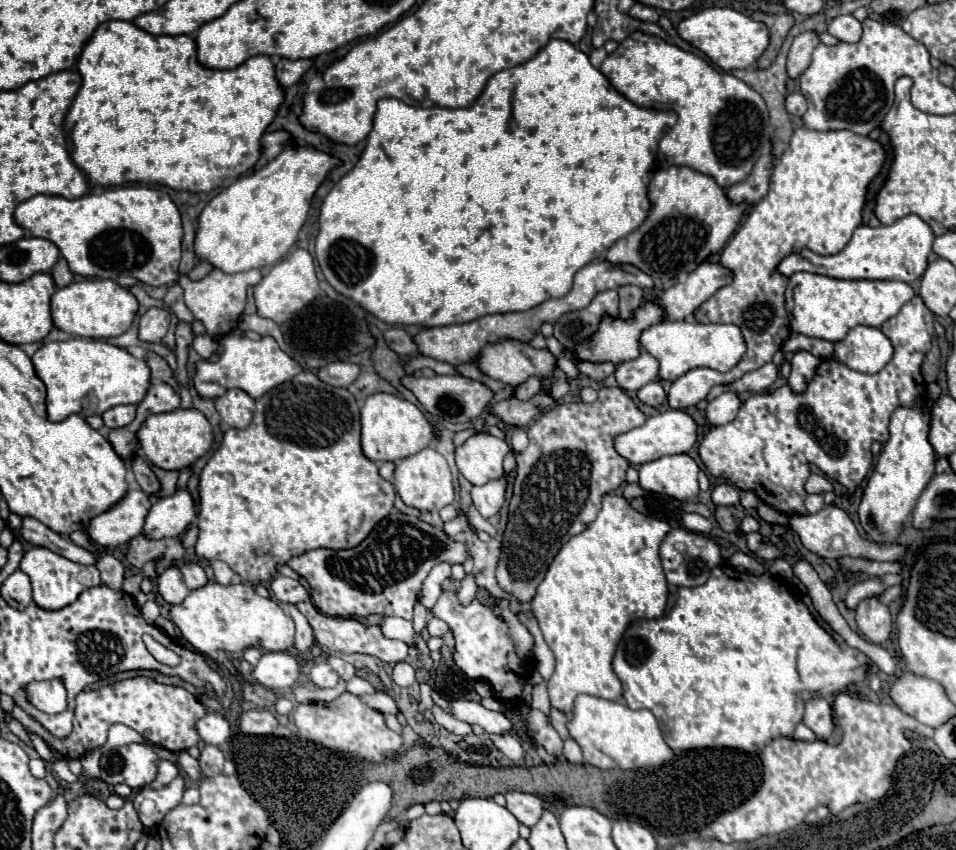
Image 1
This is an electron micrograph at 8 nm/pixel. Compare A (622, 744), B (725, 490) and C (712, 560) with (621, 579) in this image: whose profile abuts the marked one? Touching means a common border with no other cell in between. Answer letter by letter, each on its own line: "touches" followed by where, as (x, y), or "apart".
A: touches (591, 695)
B: apart
C: touches (660, 558)

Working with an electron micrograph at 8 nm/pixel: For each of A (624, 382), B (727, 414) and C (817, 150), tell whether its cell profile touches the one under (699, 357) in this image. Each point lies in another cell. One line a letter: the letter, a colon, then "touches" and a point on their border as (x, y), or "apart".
A: touches (654, 357)
B: apart
C: touches (711, 368)

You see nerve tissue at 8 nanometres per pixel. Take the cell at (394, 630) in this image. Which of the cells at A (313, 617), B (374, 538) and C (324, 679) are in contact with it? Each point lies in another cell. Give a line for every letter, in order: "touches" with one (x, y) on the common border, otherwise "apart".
A: touches (392, 638)
B: touches (399, 617)
C: apart

